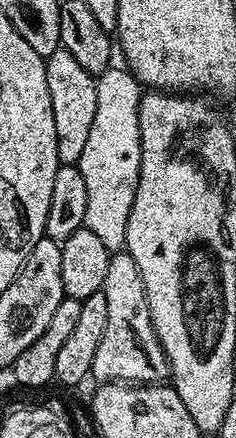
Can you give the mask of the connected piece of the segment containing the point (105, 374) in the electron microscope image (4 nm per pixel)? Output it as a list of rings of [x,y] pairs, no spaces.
[[[110,253],[107,274],[101,290],[107,296],[107,329],[103,332],[103,340],[99,340],[99,348],[95,348],[92,377],[97,380],[142,380],[147,384],[164,383],[171,374],[169,358],[165,355],[165,349],[162,348],[153,327],[143,276],[139,272],[137,262],[129,253]]]

